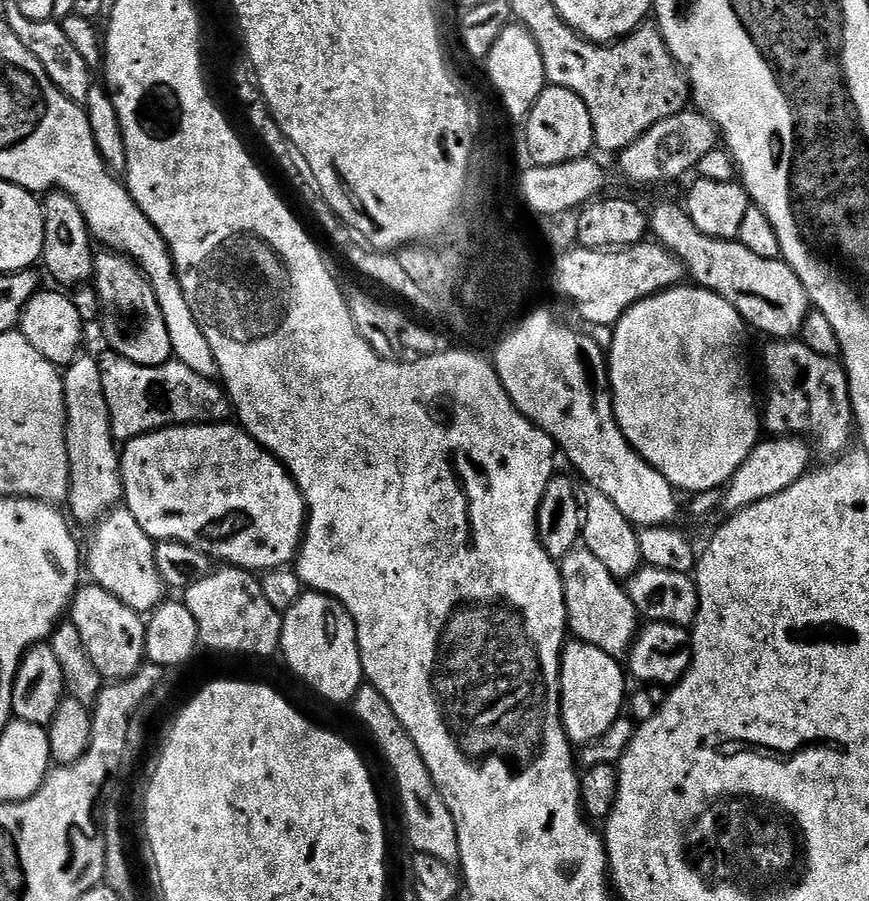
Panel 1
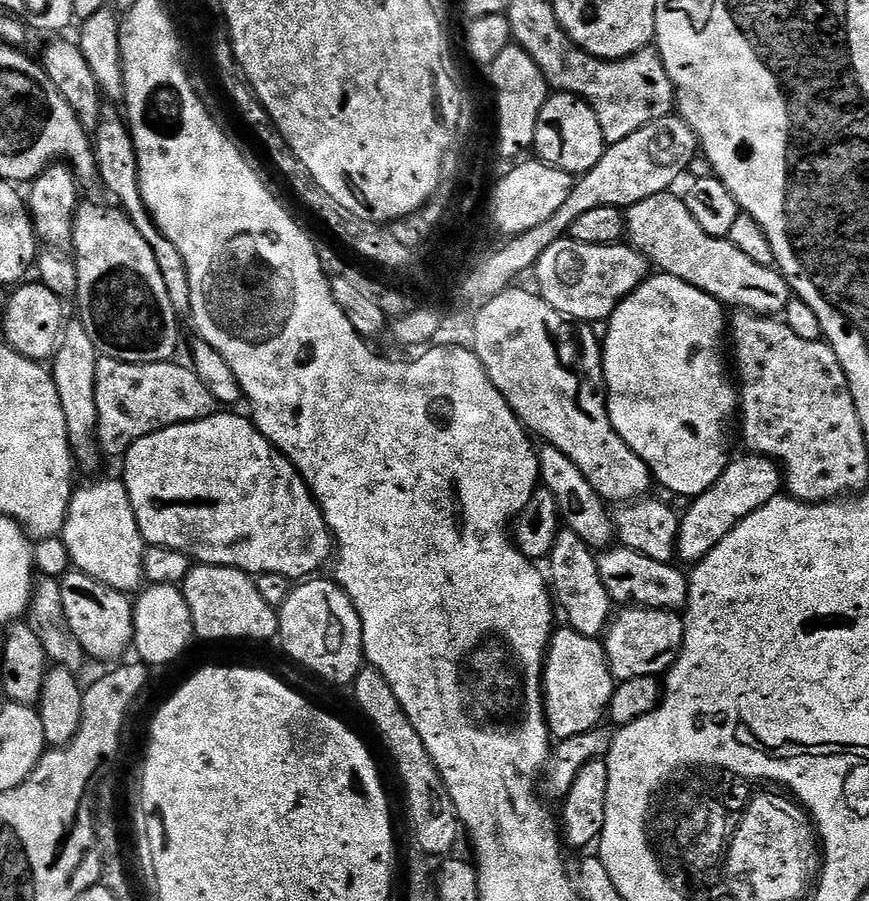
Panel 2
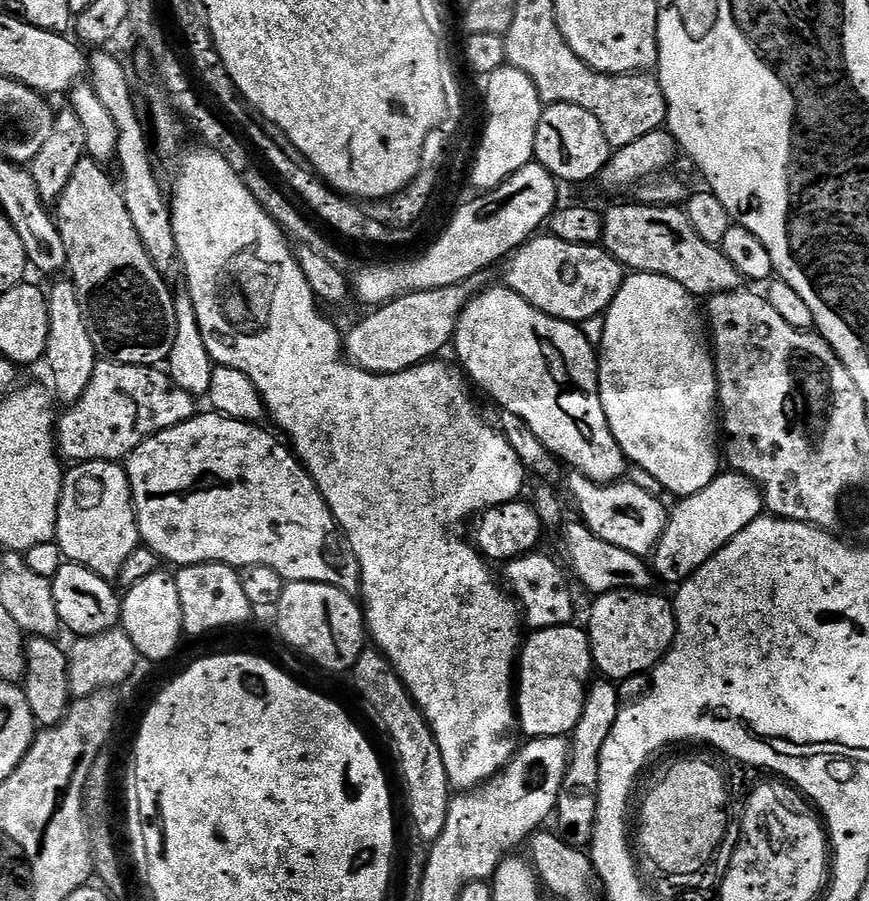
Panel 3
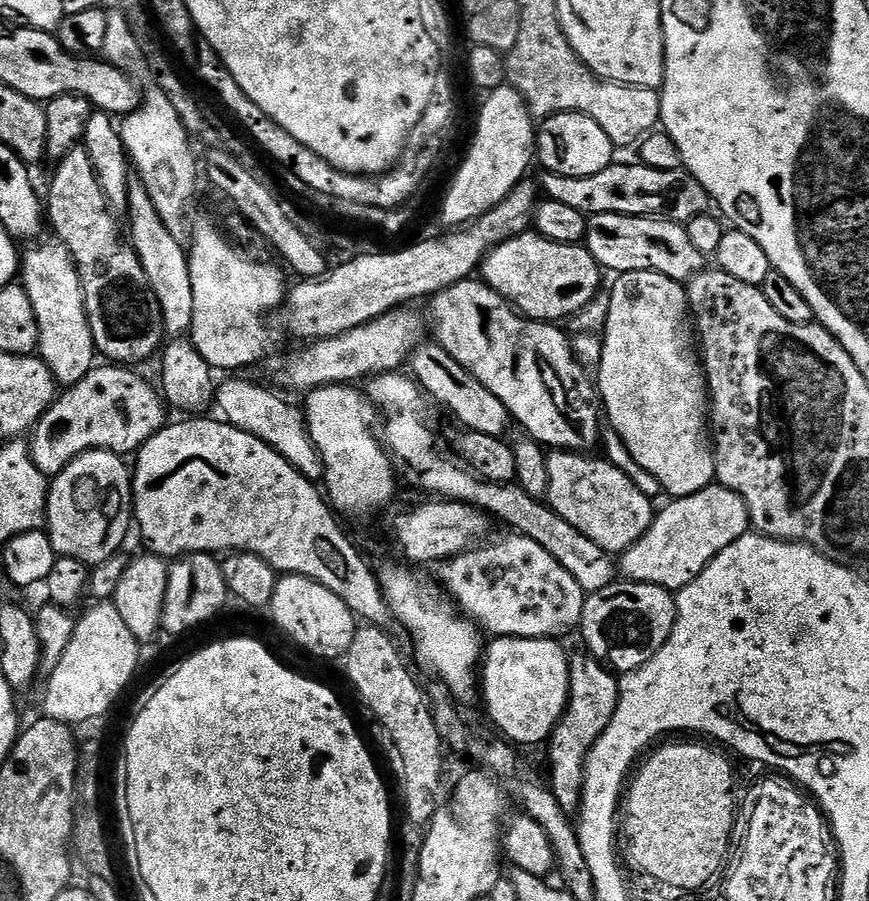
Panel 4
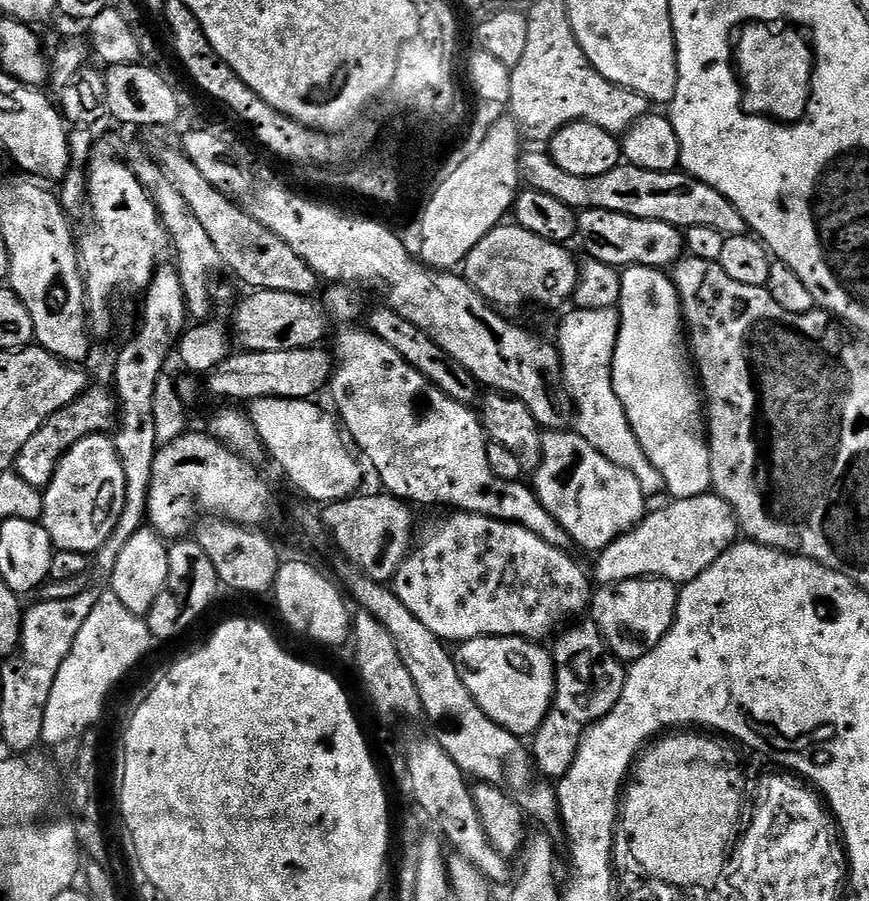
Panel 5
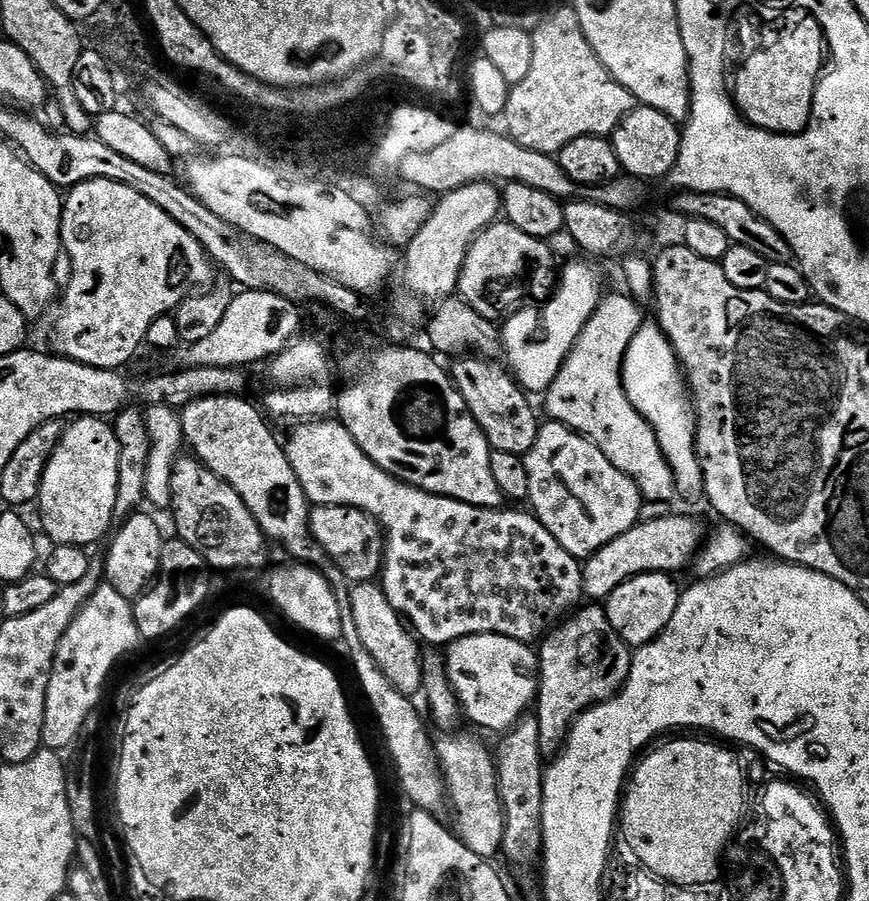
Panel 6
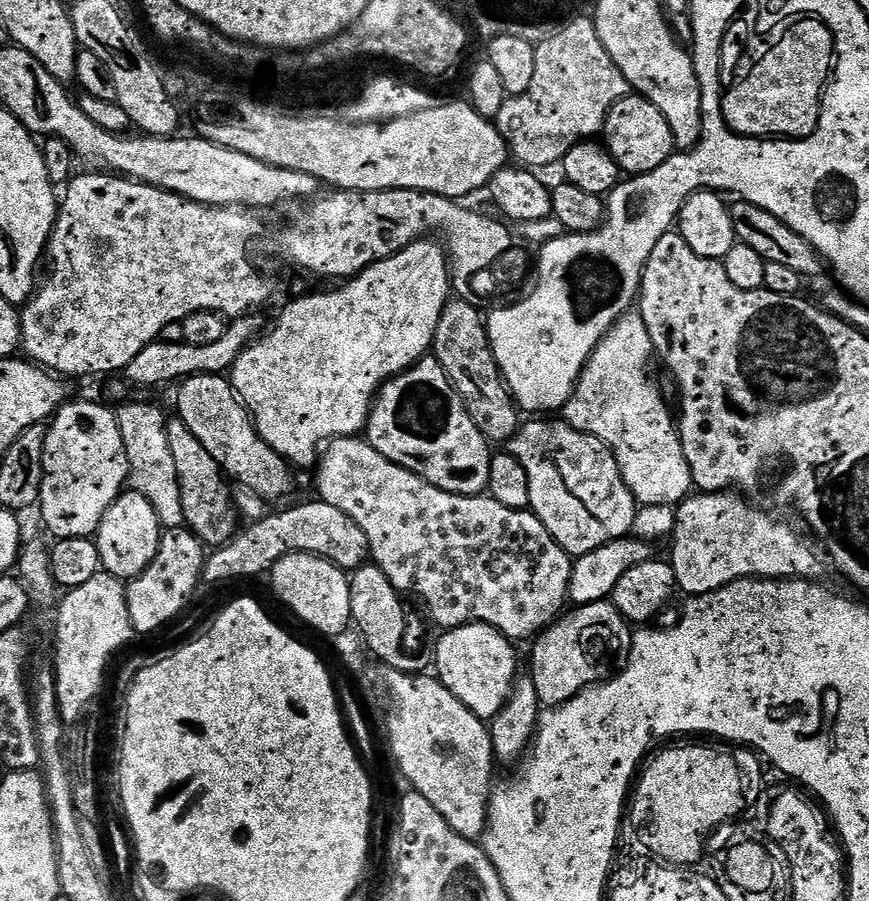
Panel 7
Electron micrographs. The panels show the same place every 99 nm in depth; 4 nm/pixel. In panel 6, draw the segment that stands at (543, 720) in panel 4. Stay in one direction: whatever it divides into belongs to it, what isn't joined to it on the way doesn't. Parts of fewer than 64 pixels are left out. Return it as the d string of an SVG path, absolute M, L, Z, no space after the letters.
M490 634L467 636L447 645L448 681L460 699L465 717L480 728L503 734L533 707L540 688L540 661L527 643Z

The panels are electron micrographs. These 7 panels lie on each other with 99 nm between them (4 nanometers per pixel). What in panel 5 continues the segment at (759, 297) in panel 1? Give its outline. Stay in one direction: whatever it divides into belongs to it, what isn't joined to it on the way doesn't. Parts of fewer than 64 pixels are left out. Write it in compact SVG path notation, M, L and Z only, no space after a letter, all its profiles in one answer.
M583 209L578 216L578 240L584 243L584 252L598 262L606 263L617 270L638 266L650 266L668 270L685 255L681 229L672 224L634 218L610 210Z

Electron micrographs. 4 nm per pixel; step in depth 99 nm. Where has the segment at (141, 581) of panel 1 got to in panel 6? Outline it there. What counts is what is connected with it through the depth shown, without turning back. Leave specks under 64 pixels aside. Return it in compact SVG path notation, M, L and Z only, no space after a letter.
M80 416L65 427L48 460L38 497L40 520L53 545L93 546L109 535L114 524L114 502L118 498L119 452L118 438L107 419Z

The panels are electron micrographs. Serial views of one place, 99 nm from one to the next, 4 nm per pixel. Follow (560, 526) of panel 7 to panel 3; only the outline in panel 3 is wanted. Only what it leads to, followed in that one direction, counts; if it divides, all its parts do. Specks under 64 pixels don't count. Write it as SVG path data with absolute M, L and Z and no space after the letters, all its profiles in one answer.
M569 471L566 476L568 492L576 507L579 523L585 524L591 532L598 534L602 542L618 546L618 550L630 550L630 554L651 557L656 544L668 525L669 509L664 508L664 500L648 494L639 486L627 482L599 484L583 476L581 472Z

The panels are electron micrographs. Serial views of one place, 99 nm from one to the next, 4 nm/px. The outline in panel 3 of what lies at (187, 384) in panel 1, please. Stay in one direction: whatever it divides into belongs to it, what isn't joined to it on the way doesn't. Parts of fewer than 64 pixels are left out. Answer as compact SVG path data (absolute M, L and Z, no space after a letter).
M101 359L94 366L94 374L90 378L90 386L86 386L86 390L82 394L82 398L77 400L74 404L69 404L63 409L64 413L59 413L58 419L54 424L54 435L56 438L56 450L57 453L65 461L68 462L83 462L86 460L115 460L117 462L123 461L130 453L135 450L138 445L144 440L149 440L152 436L156 436L159 432L164 432L168 428L178 426L182 422L186 422L191 416L197 415L198 408L197 397L191 396L186 390L180 389L175 385L174 381L171 380L167 371L161 370L159 367L144 367L142 365L122 365L116 361L103 360Z

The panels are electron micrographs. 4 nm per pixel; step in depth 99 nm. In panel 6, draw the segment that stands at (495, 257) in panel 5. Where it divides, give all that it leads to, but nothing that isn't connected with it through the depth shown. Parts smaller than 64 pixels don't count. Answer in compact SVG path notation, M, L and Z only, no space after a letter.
M494 222L470 246L458 292L479 316L495 321L504 308L504 300L512 310L531 305L528 304L531 300L544 302L551 297L557 283L558 260L548 248L547 240L522 234L522 230L510 223Z

